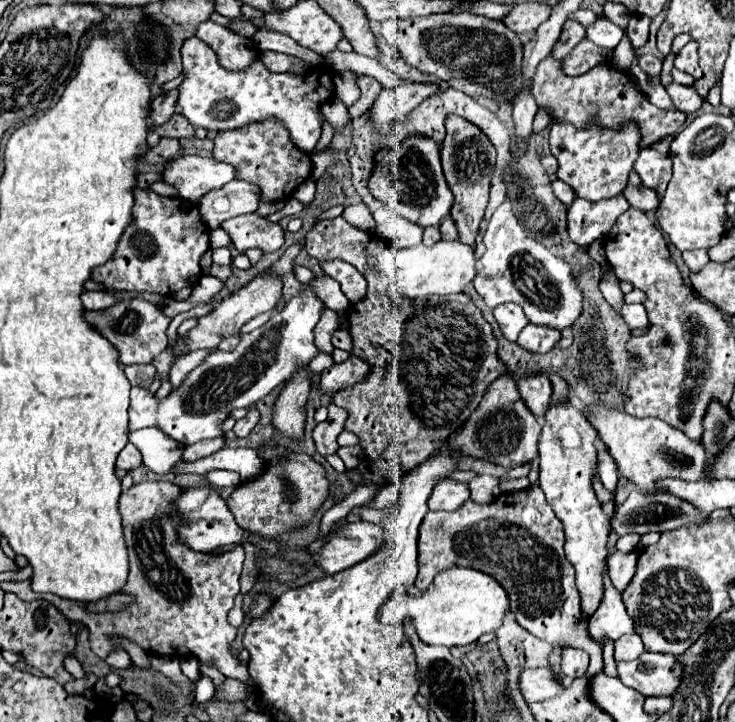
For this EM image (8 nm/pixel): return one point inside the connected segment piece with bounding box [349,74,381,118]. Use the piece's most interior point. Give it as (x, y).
(370, 88)

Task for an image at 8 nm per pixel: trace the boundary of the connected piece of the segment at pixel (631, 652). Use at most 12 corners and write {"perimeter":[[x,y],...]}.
{"perimeter":[[637,634],[615,642],[615,660],[635,660],[643,652]]}

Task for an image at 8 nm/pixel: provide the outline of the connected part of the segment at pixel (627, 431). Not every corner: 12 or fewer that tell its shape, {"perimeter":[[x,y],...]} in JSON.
{"perimeter":[[587,408],[619,474],[711,480],[697,440],[657,418]]}

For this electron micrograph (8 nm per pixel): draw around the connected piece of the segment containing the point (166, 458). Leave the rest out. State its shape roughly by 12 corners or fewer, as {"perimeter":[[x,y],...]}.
{"perimeter":[[157,426],[129,432],[155,474],[183,462],[183,446]]}

